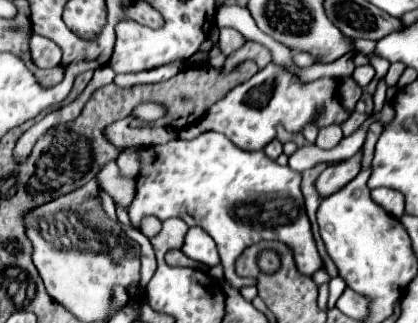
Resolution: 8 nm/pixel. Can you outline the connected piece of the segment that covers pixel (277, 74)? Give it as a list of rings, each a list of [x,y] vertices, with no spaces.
[[[268,64],[258,70],[250,80],[234,86],[224,98],[214,102],[198,122],[179,132],[179,137],[192,140],[204,130],[216,130],[228,136],[242,150],[262,150],[270,140],[276,138],[276,128],[282,124],[288,132],[298,134],[304,124],[308,124],[316,110],[322,108],[322,114],[316,118],[316,124],[342,124],[348,118],[348,112],[340,106],[340,96],[336,94],[336,78],[320,78],[310,84],[302,84],[296,76],[286,72],[276,64]]]

